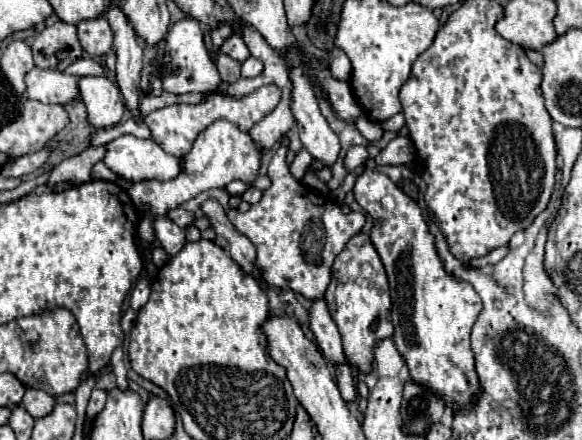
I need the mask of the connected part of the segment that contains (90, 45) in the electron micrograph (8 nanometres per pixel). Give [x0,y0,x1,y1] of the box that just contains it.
[78,16,112,56]

